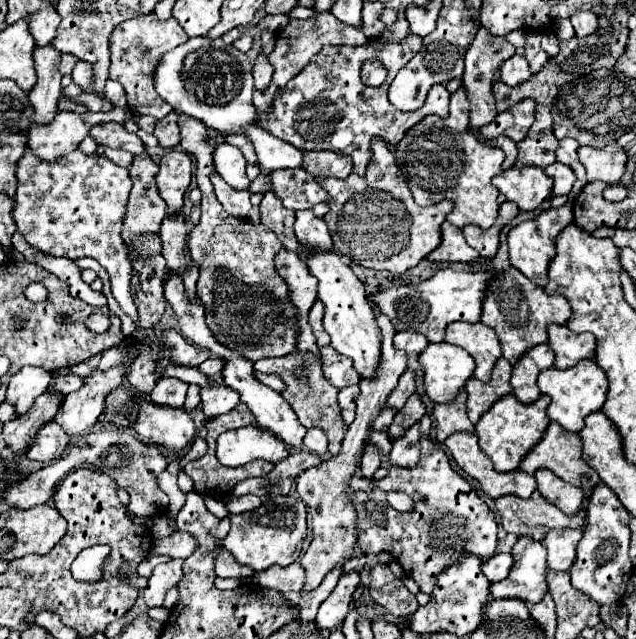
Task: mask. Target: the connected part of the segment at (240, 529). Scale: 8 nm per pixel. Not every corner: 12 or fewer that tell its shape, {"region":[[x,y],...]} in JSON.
{"region":[[277,495],[231,515],[221,545],[255,571],[287,567],[307,535],[305,503]]}

